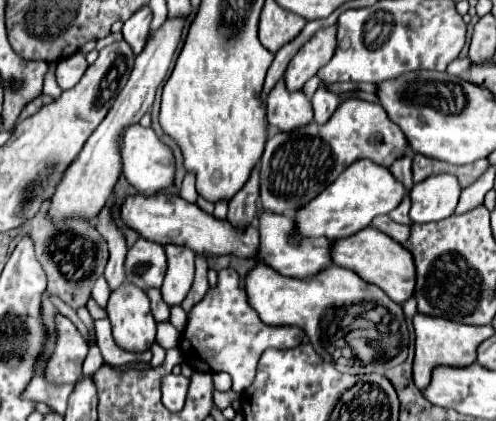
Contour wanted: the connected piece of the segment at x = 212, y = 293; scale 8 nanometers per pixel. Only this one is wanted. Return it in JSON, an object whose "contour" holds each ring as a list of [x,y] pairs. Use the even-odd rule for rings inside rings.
{"contour":[[[223,269],[223,271],[219,271],[217,287],[211,287],[207,291],[205,299],[199,301],[191,309],[187,327],[185,327],[185,331],[181,333],[181,339],[179,339],[179,347],[183,349],[185,361],[191,363],[195,369],[211,371],[211,373],[215,373],[215,371],[229,373],[233,377],[235,393],[241,393],[241,391],[245,391],[253,383],[257,361],[259,361],[259,357],[261,357],[261,353],[265,349],[269,349],[269,347],[291,349],[291,347],[297,347],[303,341],[303,337],[305,337],[305,333],[299,327],[269,327],[269,325],[263,325],[259,321],[257,313],[247,305],[247,295],[245,295],[245,291],[239,285],[239,275],[233,269]]]}

